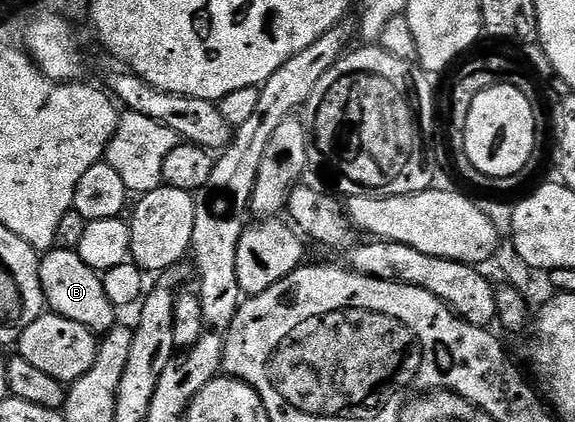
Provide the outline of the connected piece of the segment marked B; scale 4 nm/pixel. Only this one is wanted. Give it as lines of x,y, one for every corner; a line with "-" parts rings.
50,250
40,256
41,288
45,294
48,310
71,321
79,321
89,331
106,333
118,326
118,308
104,292
104,281
98,272
89,268
76,251

